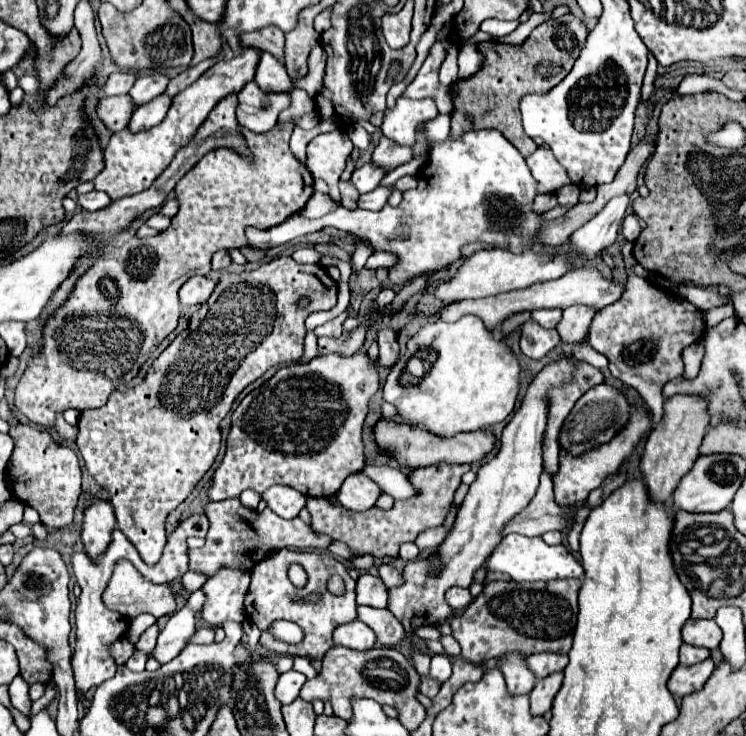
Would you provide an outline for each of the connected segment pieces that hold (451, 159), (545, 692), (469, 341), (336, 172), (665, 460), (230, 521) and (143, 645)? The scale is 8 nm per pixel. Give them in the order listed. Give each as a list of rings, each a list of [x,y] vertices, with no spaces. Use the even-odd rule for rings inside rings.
[[[469,130],[457,138],[449,134],[445,142],[437,142],[423,170],[417,174],[417,188],[403,192],[403,202],[397,207],[386,204],[379,212],[347,210],[339,206],[321,218],[309,220],[301,214],[291,216],[287,222],[267,230],[247,230],[251,246],[269,248],[287,244],[303,234],[319,232],[327,226],[355,234],[367,240],[375,250],[395,252],[401,260],[389,270],[393,284],[405,284],[409,278],[441,270],[461,258],[461,246],[469,242],[489,242],[499,248],[511,248],[513,238],[517,244],[537,234],[543,220],[541,214],[531,212],[535,200],[535,182],[527,170],[525,158],[499,130]],[[509,206],[521,216],[517,226],[505,228],[499,224],[499,208]]]
[[[553,672],[551,676],[537,680],[535,688],[529,694],[531,696],[531,712],[533,714],[543,716],[547,710],[551,710],[553,698],[559,692],[561,682],[563,682],[563,672]]]
[[[463,316],[457,322],[435,320],[421,326],[407,342],[405,354],[387,376],[383,400],[395,404],[403,420],[423,426],[439,436],[487,430],[511,414],[519,394],[519,374],[521,366],[517,356],[503,340],[495,340],[493,332],[485,328],[481,318]],[[419,348],[433,348],[437,352],[437,360],[419,384],[403,386],[399,376],[405,370],[407,360]]]
[[[341,130],[319,134],[307,146],[307,168],[313,176],[323,178],[329,186],[329,198],[341,204],[341,194],[337,188],[339,176],[345,170],[347,158],[353,152],[353,142]]]
[[[675,394],[665,400],[665,414],[661,422],[651,430],[649,440],[645,444],[645,454],[641,460],[641,474],[649,488],[651,500],[669,502],[675,486],[691,470],[695,460],[699,458],[701,440],[709,428],[709,414],[707,414],[709,400],[699,394]]]
[[[237,498],[211,502],[205,508],[205,514],[211,522],[207,542],[201,550],[189,550],[189,568],[197,572],[205,572],[207,576],[215,574],[219,566],[255,566],[255,562],[263,560],[267,552],[275,548],[315,548],[327,550],[331,546],[331,538],[327,534],[317,534],[307,526],[301,518],[283,520],[275,512],[255,512],[245,508]]]
[[[153,624],[153,626],[139,638],[137,648],[143,650],[143,652],[153,652],[155,642],[157,642],[157,634],[159,634],[159,628],[157,628],[157,624]]]

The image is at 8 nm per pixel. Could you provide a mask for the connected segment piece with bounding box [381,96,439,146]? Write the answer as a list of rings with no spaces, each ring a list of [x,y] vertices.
[[[399,96],[395,106],[385,110],[385,118],[381,124],[381,131],[387,138],[405,144],[405,146],[413,146],[415,144],[415,128],[417,124],[421,124],[423,120],[435,118],[437,106],[433,100],[411,100],[405,96]]]

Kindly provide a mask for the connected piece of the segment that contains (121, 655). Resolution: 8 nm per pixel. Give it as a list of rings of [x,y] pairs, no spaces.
[[[123,638],[121,642],[115,642],[115,646],[111,646],[111,654],[115,654],[117,664],[123,664],[133,654],[133,646],[129,644],[127,638]]]

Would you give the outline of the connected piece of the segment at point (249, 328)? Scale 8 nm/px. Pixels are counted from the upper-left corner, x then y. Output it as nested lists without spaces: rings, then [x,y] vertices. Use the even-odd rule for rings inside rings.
[[[275,258],[267,264],[263,264],[261,268],[257,268],[255,272],[241,272],[241,274],[223,274],[219,284],[215,286],[213,294],[209,296],[207,302],[203,302],[199,306],[199,310],[191,316],[189,326],[153,360],[151,368],[147,370],[147,376],[143,380],[143,384],[133,386],[133,388],[119,388],[115,390],[107,404],[97,408],[97,410],[83,410],[79,416],[79,434],[77,434],[77,446],[83,454],[85,466],[89,470],[89,474],[99,482],[99,486],[103,486],[109,496],[111,496],[111,504],[115,508],[115,516],[117,516],[117,524],[119,530],[133,542],[133,546],[139,550],[139,554],[145,558],[147,564],[155,564],[161,558],[163,546],[167,542],[165,536],[165,522],[167,522],[167,514],[177,508],[189,494],[191,490],[197,486],[197,482],[205,476],[205,472],[213,466],[217,452],[221,448],[221,432],[219,432],[219,422],[227,416],[227,412],[231,410],[233,400],[241,394],[241,390],[251,384],[253,380],[261,378],[271,366],[277,364],[289,364],[289,362],[297,362],[303,356],[303,340],[305,340],[305,318],[315,312],[315,310],[331,310],[337,304],[337,284],[331,280],[331,276],[327,274],[327,270],[323,266],[315,266],[315,264],[293,264],[291,258]],[[307,298],[309,304],[305,308],[299,308],[299,300]]]

